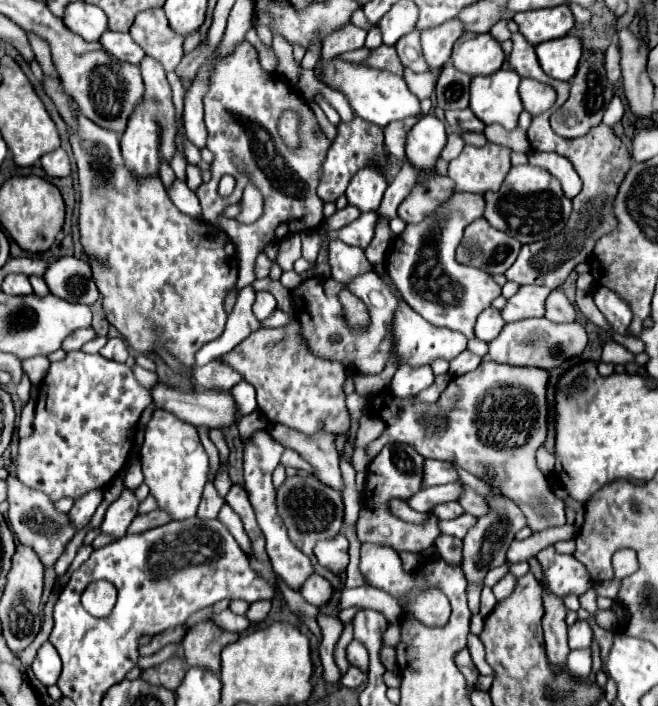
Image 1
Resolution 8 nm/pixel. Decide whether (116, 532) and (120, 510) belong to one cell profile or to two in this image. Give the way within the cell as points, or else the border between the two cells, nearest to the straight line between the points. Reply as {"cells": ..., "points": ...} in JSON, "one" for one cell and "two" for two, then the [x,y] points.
{"cells":"one","points":[[114,521]]}

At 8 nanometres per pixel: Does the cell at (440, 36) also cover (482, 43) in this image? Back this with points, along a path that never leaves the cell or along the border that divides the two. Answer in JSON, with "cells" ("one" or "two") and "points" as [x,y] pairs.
{"cells":"two","points":[[450,62],[454,44],[461,37],[463,37],[464,34]]}

